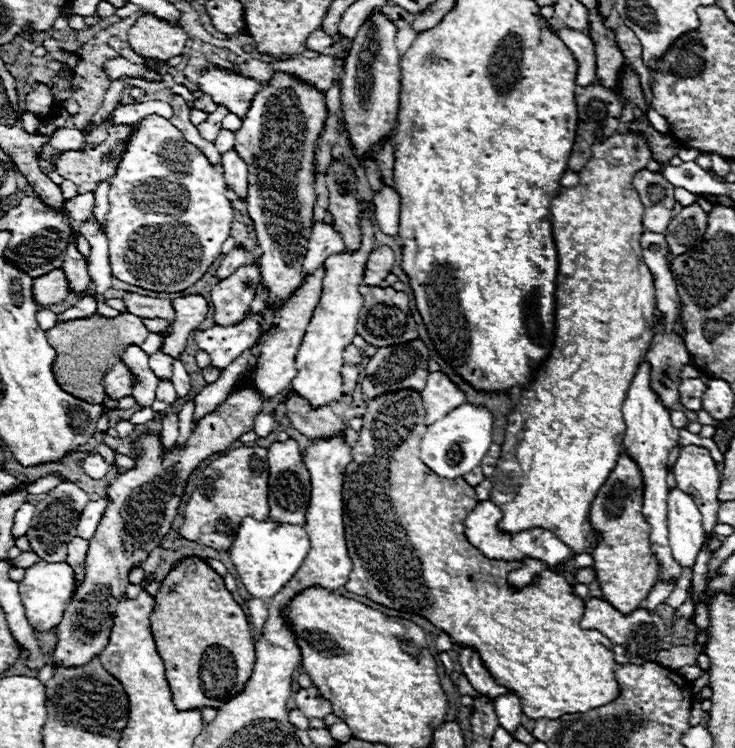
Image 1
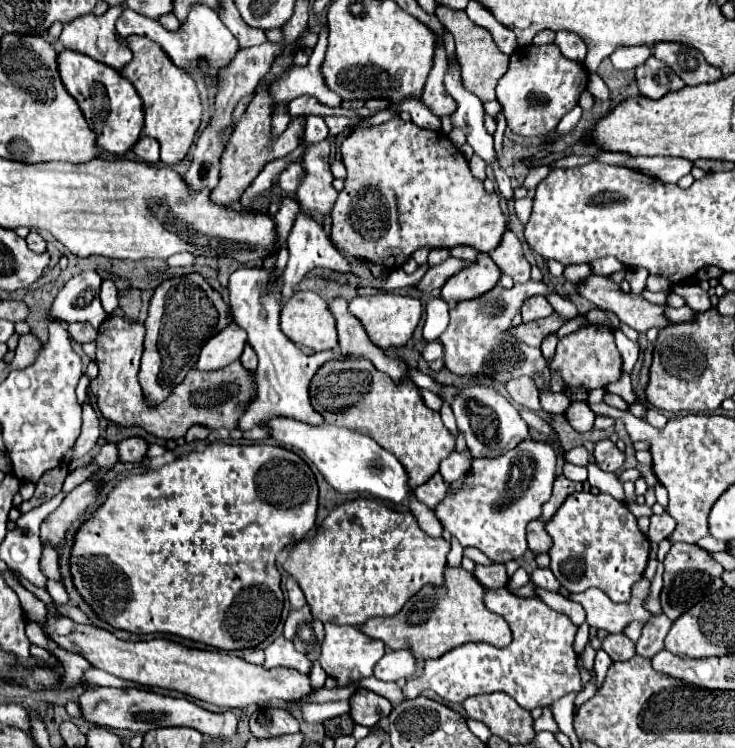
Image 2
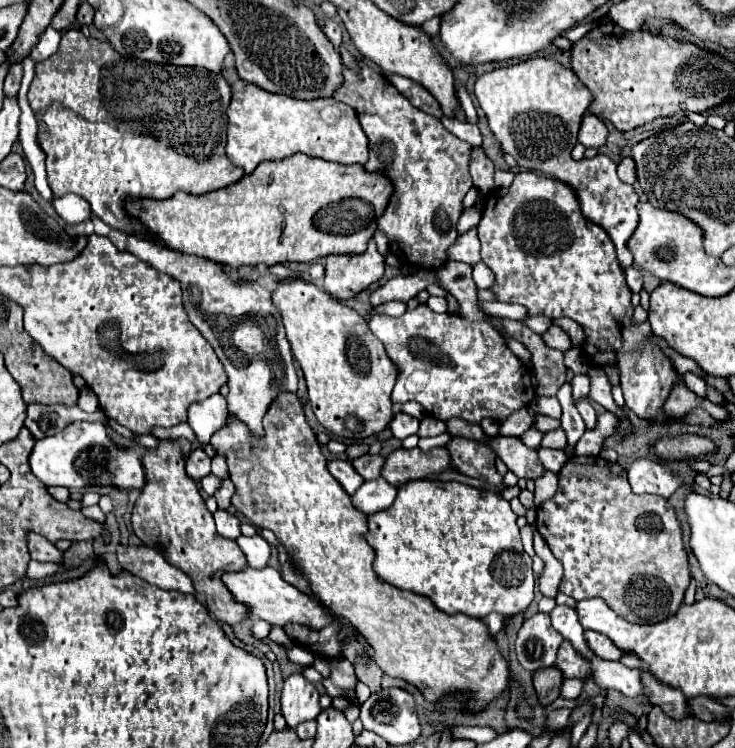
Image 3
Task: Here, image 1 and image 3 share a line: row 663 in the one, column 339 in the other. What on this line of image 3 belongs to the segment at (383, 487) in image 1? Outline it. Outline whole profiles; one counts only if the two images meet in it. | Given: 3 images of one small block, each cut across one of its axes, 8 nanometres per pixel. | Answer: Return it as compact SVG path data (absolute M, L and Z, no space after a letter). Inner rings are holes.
M282 392L282 396L276 396L264 416L264 436L260 436L260 440L256 440L256 436L248 432L248 426L240 424L236 416L228 416L226 424L214 432L210 444L214 446L216 454L226 456L230 480L236 486L232 506L240 510L252 524L268 528L276 534L278 542L286 548L290 562L310 582L312 594L328 610L352 622L366 636L368 644L374 648L374 660L384 670L384 674L414 684L428 702L438 700L446 692L460 690L470 692L472 708L480 710L490 700L500 696L500 692L508 686L510 670L480 620L472 620L464 614L448 616L428 602L426 596L392 588L392 584L376 576L372 570L374 552L364 540L364 532L368 532L368 516L354 508L348 492L344 492L338 480L328 472L328 460L324 458L316 434L302 414L296 394Z

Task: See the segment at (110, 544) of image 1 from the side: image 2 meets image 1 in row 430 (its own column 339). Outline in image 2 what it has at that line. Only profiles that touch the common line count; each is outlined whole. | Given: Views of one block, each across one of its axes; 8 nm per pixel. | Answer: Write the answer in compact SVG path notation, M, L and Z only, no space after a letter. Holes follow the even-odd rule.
M394 116L392 120L384 122L384 124L378 124L378 126L358 126L356 130L350 130L348 136L342 140L340 144L340 154L342 154L342 162L346 166L346 184L344 184L344 190L338 194L338 200L332 208L332 240L334 244L356 256L356 258L362 258L366 262L378 262L378 264L384 264L388 266L390 270L396 270L400 268L414 250L418 248L454 248L454 246L470 246L470 248L476 248L478 252L492 252L500 240L502 240L502 234L506 232L506 216L500 208L500 196L498 192L486 192L484 190L484 184L482 180L478 180L476 176L472 176L470 172L470 166L468 166L468 160L464 158L464 154L460 152L460 148L442 132L442 130L424 130L424 128L418 128L414 122L404 122L400 116Z

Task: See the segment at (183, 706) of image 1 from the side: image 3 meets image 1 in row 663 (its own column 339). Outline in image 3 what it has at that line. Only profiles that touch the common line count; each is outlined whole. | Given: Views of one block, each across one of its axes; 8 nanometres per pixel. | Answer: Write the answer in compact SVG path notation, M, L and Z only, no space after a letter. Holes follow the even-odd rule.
M292 154L288 158L282 160L270 160L270 162L262 162L258 164L258 168L252 174L242 176L236 184L216 190L212 194L206 196L192 196L186 192L176 192L172 198L168 200L138 200L138 202L130 202L126 208L132 216L136 216L150 232L154 232L160 240L164 240L164 246L178 250L182 254L194 254L200 258L208 258L212 262L218 264L226 264L232 268L240 268L240 266L256 266L256 264L282 264L282 262L310 262L316 258L324 258L328 254L360 254L366 250L368 240L374 236L374 220L372 218L380 218L384 214L384 208L388 206L388 200L392 198L394 192L394 184L392 180L388 180L388 176L382 176L382 172L368 172L364 166L360 164L336 164L336 162L326 162L322 158L310 158L306 154Z

